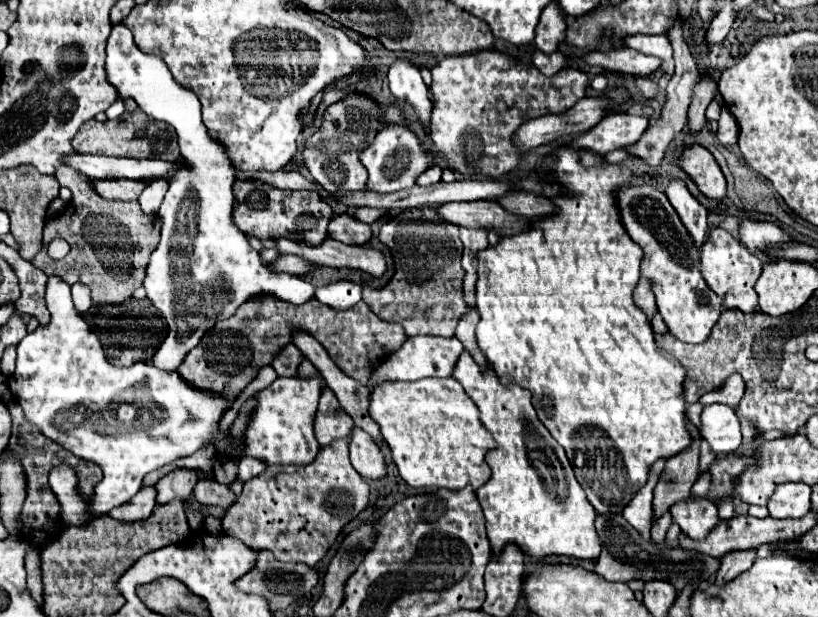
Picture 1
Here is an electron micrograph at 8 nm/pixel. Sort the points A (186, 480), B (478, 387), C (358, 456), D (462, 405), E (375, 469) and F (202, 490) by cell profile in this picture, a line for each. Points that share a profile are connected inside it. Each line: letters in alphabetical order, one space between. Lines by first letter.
A
B
C E
D
F

